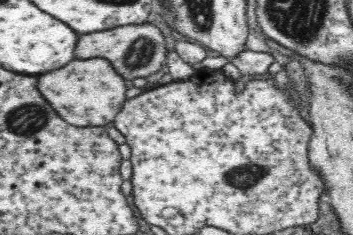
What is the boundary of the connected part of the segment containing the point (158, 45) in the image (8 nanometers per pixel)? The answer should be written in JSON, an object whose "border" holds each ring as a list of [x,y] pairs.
{"border":[[[151,23],[132,24],[132,26],[80,36],[74,48],[74,58],[80,58],[80,60],[88,60],[94,56],[106,58],[110,60],[112,68],[130,82],[133,78],[145,77],[158,71],[160,66],[165,64],[166,43],[168,40],[164,40],[160,30]]]}

